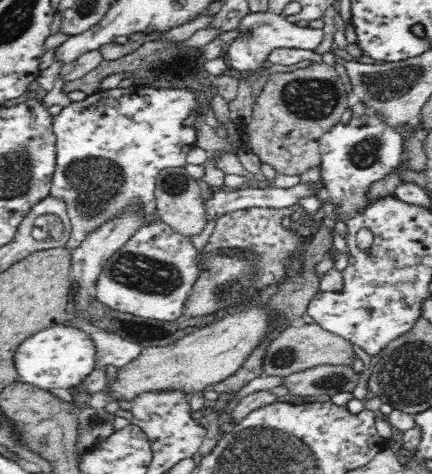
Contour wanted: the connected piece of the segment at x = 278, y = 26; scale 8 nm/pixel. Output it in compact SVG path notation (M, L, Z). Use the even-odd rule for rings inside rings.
M250 11L238 24L236 24L238 36L233 42L225 45L223 57L228 64L230 71L240 75L265 72L264 64L268 62L268 56L276 48L302 48L304 50L315 50L323 39L323 30L314 28L300 28L299 25L291 23L282 15L268 11Z

